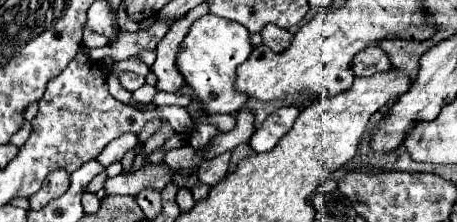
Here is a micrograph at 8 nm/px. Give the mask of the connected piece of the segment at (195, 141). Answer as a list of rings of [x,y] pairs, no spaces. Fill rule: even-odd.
[[[210,124],[200,125],[193,131],[189,137],[189,144],[198,150],[201,150],[208,142],[218,134],[215,126]]]

